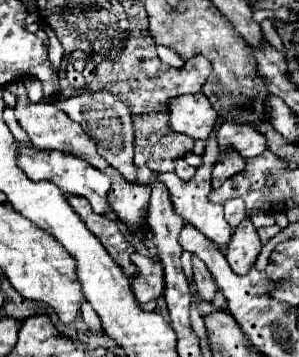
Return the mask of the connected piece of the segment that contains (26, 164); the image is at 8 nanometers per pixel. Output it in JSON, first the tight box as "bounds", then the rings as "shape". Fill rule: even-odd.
{"bounds":[18,144,112,214],"shape":[[[20,144],[20,160],[18,160],[20,168],[26,172],[26,176],[34,182],[38,180],[52,180],[66,196],[82,196],[92,204],[92,210],[96,214],[110,214],[112,206],[108,204],[108,190],[110,190],[110,178],[106,174],[102,174],[100,170],[96,170],[94,166],[90,166],[88,162],[72,156],[72,154],[64,154],[60,150],[46,150],[46,152],[36,152],[32,148],[26,148],[24,144]]]}

